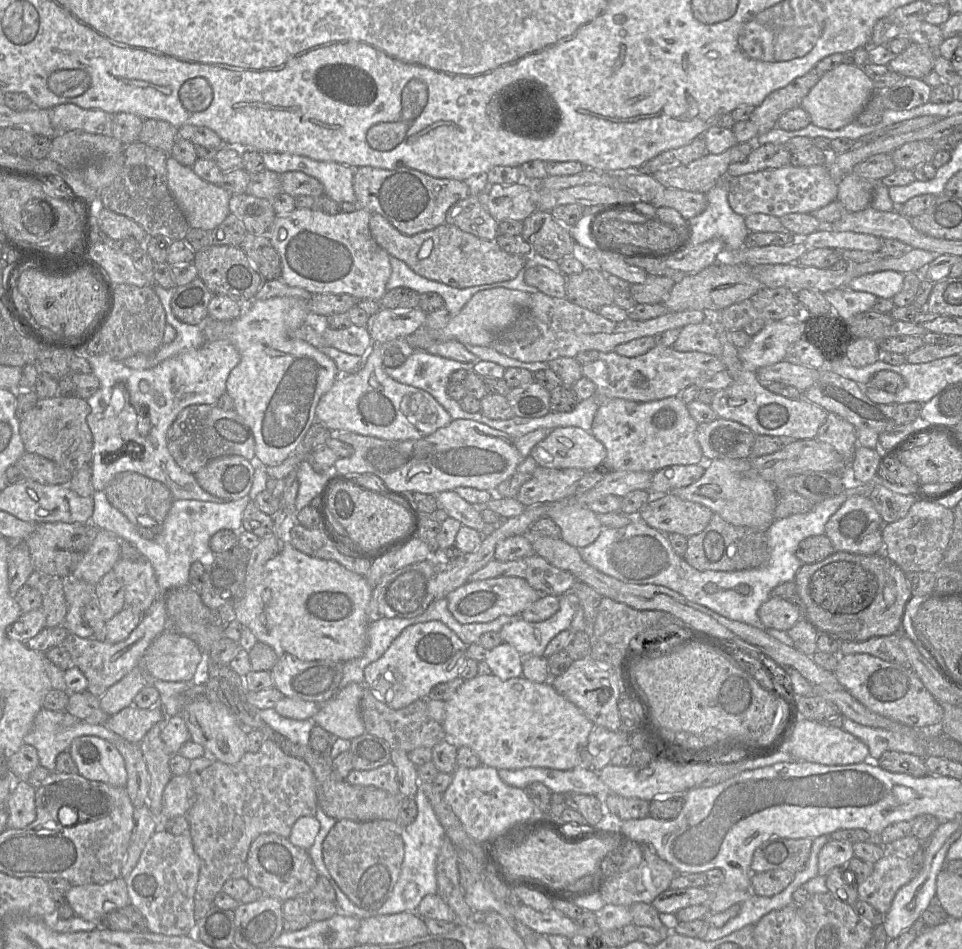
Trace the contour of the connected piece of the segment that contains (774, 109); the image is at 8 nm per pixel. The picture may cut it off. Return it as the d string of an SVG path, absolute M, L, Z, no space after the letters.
M810 71L796 78L787 86L770 93L757 105L749 120L757 126L759 134L773 129L778 118L785 111L799 107L803 98L820 77L815 71Z

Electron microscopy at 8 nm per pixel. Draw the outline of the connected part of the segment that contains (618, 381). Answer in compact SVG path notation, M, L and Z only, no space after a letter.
M655 345L646 353L626 357L615 351L600 354L599 358L582 366L582 375L596 385L596 394L603 399L622 398L636 402L648 402L678 396L680 392L707 373L724 371L720 356L704 352L679 352L672 347Z

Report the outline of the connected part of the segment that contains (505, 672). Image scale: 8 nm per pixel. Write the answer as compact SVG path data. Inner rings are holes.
M501 643L488 651L485 659L492 674L503 680L522 676L522 655L510 644Z

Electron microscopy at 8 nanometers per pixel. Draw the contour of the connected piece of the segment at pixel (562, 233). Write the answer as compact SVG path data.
M536 210L522 222L521 236L531 245L533 253L555 261L572 255L575 241L570 229L557 221L550 211Z

